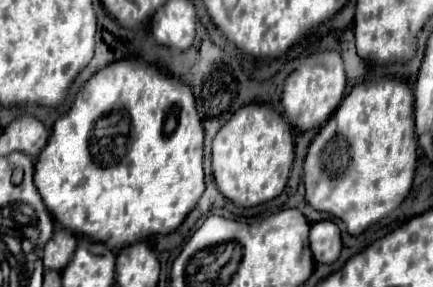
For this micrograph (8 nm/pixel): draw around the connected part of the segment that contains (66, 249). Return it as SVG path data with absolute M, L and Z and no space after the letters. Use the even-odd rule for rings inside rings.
M54 231L52 241L44 247L44 267L52 271L64 271L76 251L76 237L68 231Z

